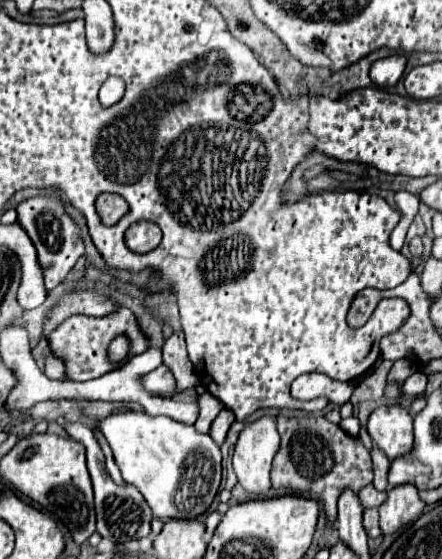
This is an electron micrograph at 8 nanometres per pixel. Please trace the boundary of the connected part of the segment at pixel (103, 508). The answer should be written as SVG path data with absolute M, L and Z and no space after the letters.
M58 421L66 433L84 443L86 447L86 457L88 457L88 471L90 471L90 477L92 477L92 485L94 485L94 497L96 497L96 517L98 517L98 523L96 523L96 531L104 537L104 539L110 539L114 543L124 543L124 541L130 541L130 539L142 539L150 533L150 521L152 521L152 511L148 511L148 503L146 499L142 497L142 493L134 487L134 485L118 485L112 481L112 477L108 475L106 471L106 465L104 465L104 453L100 449L100 443L98 439L94 437L94 431L88 429L88 425L84 423L66 423L66 421Z

